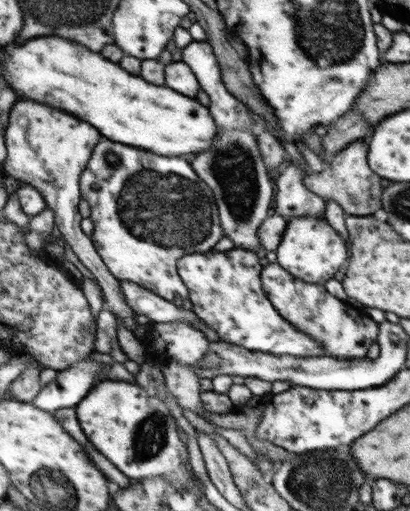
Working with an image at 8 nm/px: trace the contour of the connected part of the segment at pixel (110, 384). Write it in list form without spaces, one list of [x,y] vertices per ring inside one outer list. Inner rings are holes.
[[[105,379],[91,389],[75,410],[89,442],[131,480],[139,482],[161,476],[169,486],[185,490],[193,478],[187,445],[175,430],[173,416],[159,398],[149,396],[139,385]]]

